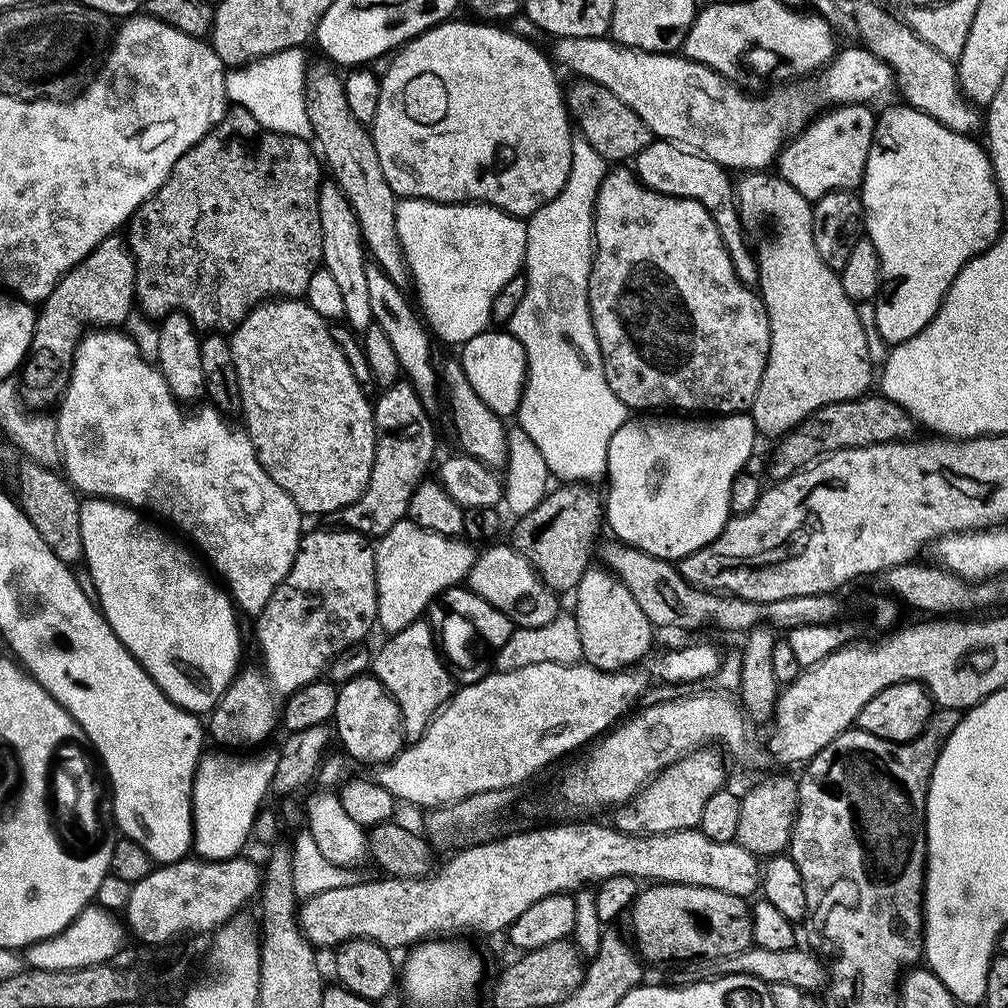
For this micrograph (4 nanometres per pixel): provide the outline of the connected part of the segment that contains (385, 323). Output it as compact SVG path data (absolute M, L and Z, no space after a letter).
M370 264L366 270L366 283L369 287L370 310L375 325L389 335L393 349L398 355L401 373L408 383L412 384L415 392L425 404L425 407L433 407L433 402L438 398L438 372L431 365L433 339L419 318L415 307L408 302L401 285L393 282L384 271L375 264Z

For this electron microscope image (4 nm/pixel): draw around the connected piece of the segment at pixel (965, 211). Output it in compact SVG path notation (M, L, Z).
M907 106L899 107L900 108L888 108L884 113L879 113L879 115L876 116L876 129L874 130L874 138L872 139L872 145L870 146L870 154L866 158L866 170L864 171L864 182L862 185L863 211L866 213L863 217L863 227L866 229L867 239L874 242L874 246L878 250L878 258L880 259L880 295L877 296L874 301L876 306L876 325L878 326L878 334L882 334L882 338L890 346L895 346L902 342L906 342L910 338L914 338L914 334L918 334L926 325L928 325L929 322L931 322L934 318L934 314L940 308L940 303L944 300L944 295L946 295L950 290L954 278L962 270L962 266L966 266L979 252L984 252L989 246L991 246L991 244L995 244L997 240L1001 239L1002 232L1000 232L1000 227L1004 224L1004 212L1006 212L1006 206L1000 200L1000 191L998 190L996 179L992 173L992 164L988 161L988 153L983 147L981 147L981 145L979 148L979 146L972 141L973 137L971 135L952 132L946 126L939 124L939 122L934 118L922 114L916 108L909 108Z

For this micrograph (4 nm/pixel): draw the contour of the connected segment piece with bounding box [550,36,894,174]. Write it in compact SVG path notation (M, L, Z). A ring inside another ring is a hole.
M557 36L551 43L551 59L561 69L569 68L577 72L577 77L593 80L610 90L610 94L622 98L646 122L653 137L709 156L725 170L737 168L740 174L767 169L768 163L779 157L790 134L799 133L821 109L841 104L868 104L894 84L888 64L863 46L841 47L815 75L789 83L781 87L784 88L781 92L747 96L740 89L743 87L683 54L643 52L626 48L611 38L595 36Z

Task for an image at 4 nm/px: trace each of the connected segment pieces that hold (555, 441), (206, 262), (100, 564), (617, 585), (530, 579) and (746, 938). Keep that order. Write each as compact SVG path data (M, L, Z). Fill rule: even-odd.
M582 138L573 139L572 161L570 162L570 174L566 178L566 186L553 200L546 202L537 212L533 212L531 216L527 217L528 237L526 238L526 250L522 269L522 275L525 278L525 293L518 302L517 309L514 310L513 316L510 317L506 323L507 331L525 348L525 358L527 360L527 379L524 382L520 407L514 415L515 419L518 421L519 428L530 436L531 441L538 446L539 451L541 451L543 457L546 458L546 466L549 467L551 475L560 482L603 481L608 471L608 447L610 446L610 438L614 438L614 430L618 430L618 426L622 426L625 420L629 419L630 416L628 407L618 398L618 394L614 394L614 390L610 390L610 382L606 382L604 359L600 353L598 338L596 337L594 322L592 321L592 311L588 305L588 279L590 278L592 257L594 255L592 217L596 211L596 191L602 182L602 178L608 171L610 171L609 165L594 150L594 146L590 146L590 142L586 142Z
M243 110L229 111L222 122L214 125L196 145L186 150L186 154L182 154L182 158L178 158L168 181L132 215L132 219L126 225L128 247L136 260L135 303L141 312L151 318L163 318L172 312L184 312L197 329L228 334L261 302L273 298L303 297L310 286L310 278L322 264L322 222L318 214L318 194L322 183L320 168L322 172L321 161L311 143L297 136L283 136L280 132L270 132Z
M88 498L81 503L83 563L88 564L87 575L98 586L98 607L128 653L179 708L193 714L211 713L224 691L237 679L236 667L240 664L237 609L229 593L192 561L191 554L178 541L171 540L143 518L137 509L115 500Z
M603 566L589 567L574 590L576 625L582 638L583 659L603 672L623 672L639 665L652 648L653 624L634 600L634 594Z
M508 542L496 544L493 548L486 549L480 557L475 557L467 574L466 584L474 594L502 610L502 614L511 618L516 628L546 626L562 612L556 601L559 600L557 593L544 584L534 565Z
M657 883L645 888L637 895L628 916L635 947L645 961L728 959L753 945L751 907L745 897L689 884Z

